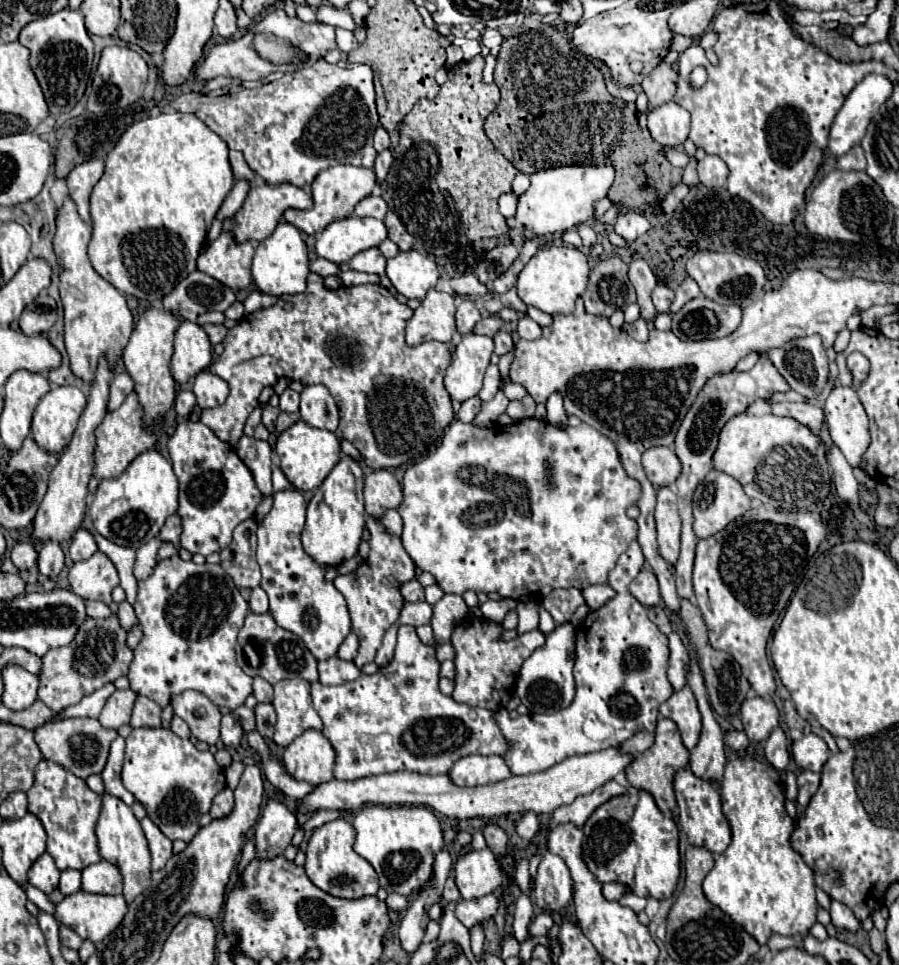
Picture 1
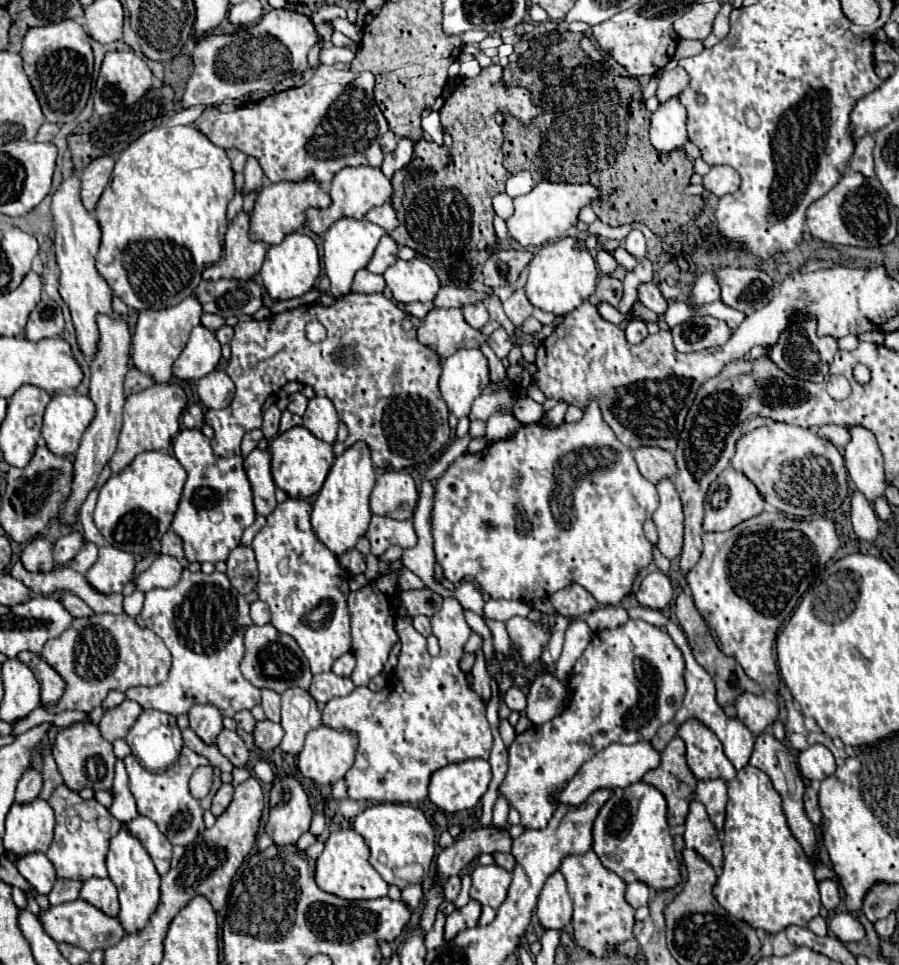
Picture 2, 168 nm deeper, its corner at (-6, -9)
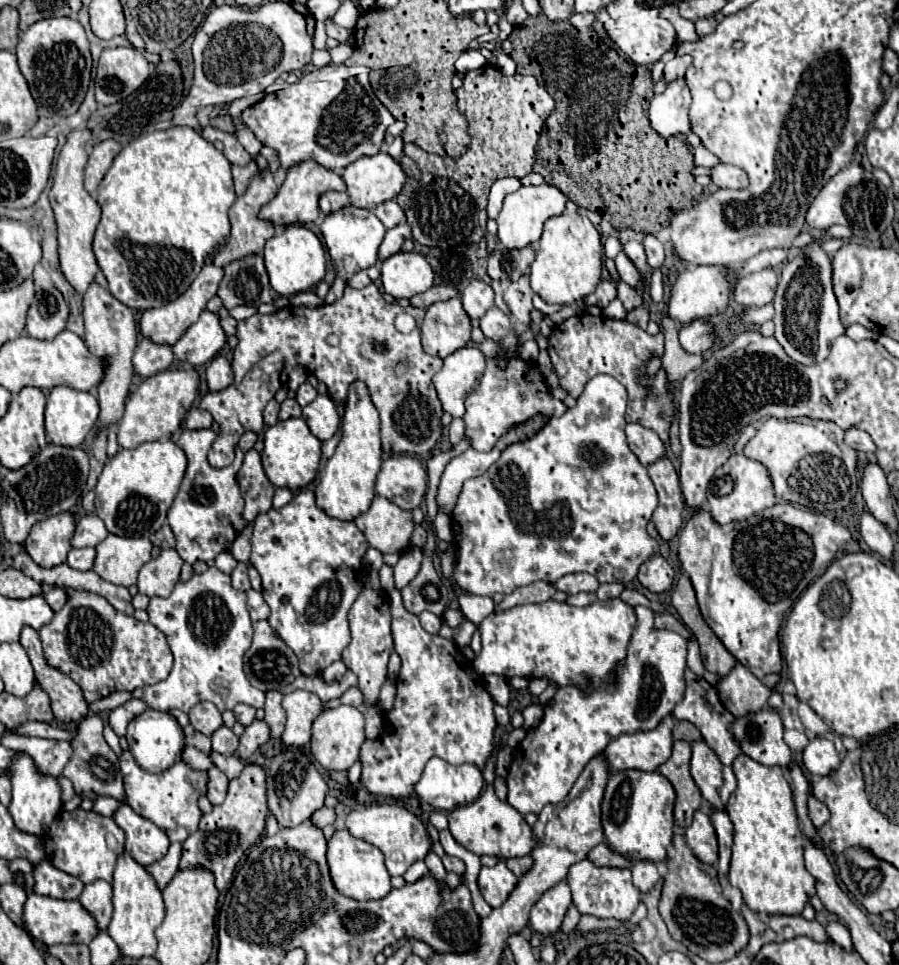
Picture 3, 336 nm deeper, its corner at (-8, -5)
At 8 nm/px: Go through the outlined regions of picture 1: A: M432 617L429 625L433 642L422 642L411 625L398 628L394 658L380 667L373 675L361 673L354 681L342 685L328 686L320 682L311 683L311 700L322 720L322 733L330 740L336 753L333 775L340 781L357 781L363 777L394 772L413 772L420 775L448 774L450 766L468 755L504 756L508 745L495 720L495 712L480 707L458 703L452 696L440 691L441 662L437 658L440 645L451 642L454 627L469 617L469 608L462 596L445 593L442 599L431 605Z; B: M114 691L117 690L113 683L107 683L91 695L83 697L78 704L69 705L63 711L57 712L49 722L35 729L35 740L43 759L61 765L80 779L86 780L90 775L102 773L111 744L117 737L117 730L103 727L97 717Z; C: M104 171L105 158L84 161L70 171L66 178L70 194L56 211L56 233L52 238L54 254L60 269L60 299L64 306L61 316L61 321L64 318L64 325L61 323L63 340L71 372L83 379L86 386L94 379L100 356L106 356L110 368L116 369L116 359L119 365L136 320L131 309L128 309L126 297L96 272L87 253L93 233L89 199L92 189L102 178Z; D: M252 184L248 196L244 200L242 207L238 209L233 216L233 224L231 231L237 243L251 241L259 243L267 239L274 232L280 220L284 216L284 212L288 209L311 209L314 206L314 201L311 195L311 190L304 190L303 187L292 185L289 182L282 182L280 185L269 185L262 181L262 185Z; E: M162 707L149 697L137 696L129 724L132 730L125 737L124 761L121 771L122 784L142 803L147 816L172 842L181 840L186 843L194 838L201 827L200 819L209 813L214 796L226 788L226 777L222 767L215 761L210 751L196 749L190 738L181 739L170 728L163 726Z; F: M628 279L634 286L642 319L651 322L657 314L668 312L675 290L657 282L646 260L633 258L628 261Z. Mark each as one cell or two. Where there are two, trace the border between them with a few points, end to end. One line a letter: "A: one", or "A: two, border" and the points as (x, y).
A: one
B: two, border (97, 718), (66, 717), (49, 722)
C: two, border (69, 196), (79, 216), (90, 223)
D: one
E: two, border (162, 727), (138, 727), (132, 729)
F: two, border (658, 283), (651, 290), (650, 294), (651, 303), (657, 313)

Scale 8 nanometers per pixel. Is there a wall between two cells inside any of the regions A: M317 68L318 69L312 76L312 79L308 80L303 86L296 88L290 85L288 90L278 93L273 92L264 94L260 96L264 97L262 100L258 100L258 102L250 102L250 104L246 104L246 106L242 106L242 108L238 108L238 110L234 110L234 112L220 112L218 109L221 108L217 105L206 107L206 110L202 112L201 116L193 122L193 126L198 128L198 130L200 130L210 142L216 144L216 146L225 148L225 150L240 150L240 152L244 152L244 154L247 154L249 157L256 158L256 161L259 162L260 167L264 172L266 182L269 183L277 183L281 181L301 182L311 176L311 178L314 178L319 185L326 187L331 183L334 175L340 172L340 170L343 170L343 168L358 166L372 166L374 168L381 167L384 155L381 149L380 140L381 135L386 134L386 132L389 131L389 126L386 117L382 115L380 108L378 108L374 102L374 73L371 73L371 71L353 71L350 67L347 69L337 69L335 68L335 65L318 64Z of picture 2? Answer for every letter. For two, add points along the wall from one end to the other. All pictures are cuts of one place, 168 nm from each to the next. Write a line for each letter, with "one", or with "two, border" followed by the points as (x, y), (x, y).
A: one

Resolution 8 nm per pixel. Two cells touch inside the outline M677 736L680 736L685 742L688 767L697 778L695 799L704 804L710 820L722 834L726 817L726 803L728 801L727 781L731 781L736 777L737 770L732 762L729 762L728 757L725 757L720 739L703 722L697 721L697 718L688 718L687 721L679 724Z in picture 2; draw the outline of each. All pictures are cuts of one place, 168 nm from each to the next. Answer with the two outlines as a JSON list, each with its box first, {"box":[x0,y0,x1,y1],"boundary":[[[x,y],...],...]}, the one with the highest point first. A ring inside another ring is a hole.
[{"box":[677,718,737,781],"boundary":[[[688,718],[678,725],[677,736],[685,742],[687,763],[697,779],[722,778],[731,781],[737,770],[725,757],[720,739],[697,718]]]},{"box":[695,778,727,834],"boundary":[[[722,778],[710,780],[697,779],[695,799],[706,807],[710,820],[722,834],[725,823],[727,798],[727,781]]]}]

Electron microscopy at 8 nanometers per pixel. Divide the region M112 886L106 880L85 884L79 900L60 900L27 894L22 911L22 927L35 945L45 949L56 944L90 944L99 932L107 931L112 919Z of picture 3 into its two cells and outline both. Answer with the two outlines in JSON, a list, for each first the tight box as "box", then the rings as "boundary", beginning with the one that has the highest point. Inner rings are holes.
[{"box":[78,880,112,932],"boundary":[[[106,880],[85,884],[78,902],[94,918],[99,932],[107,931],[112,919],[112,886]]]},{"box":[22,894,99,949],"boundary":[[[27,894],[22,911],[22,927],[35,945],[45,949],[56,944],[90,944],[99,931],[94,918],[82,908],[78,900],[60,900],[39,894]]]}]

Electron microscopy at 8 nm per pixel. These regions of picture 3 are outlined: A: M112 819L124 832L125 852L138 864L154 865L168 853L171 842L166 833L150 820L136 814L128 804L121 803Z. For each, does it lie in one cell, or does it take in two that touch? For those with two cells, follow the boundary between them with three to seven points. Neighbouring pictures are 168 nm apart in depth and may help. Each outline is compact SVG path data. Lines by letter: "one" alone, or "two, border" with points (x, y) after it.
A: one

